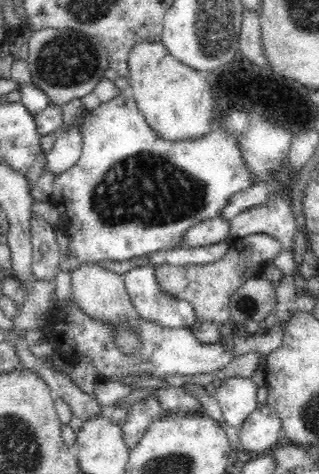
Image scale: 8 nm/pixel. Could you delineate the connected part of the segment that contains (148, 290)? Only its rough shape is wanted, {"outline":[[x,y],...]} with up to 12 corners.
{"outline":[[152,266],[123,280],[139,317],[171,329],[192,328],[189,300],[160,287]]}

